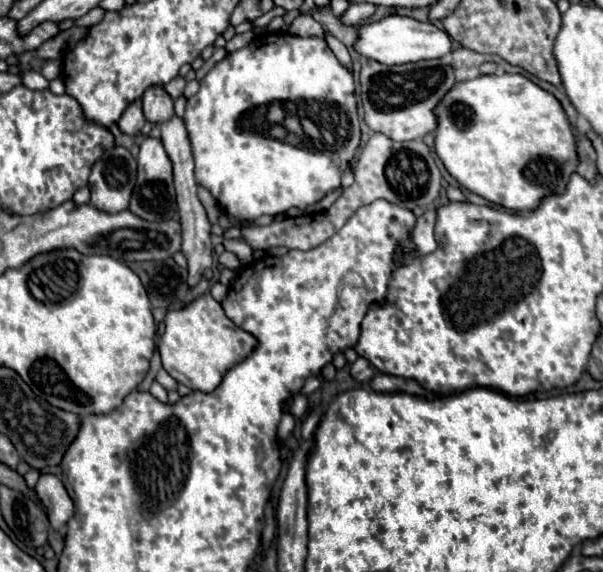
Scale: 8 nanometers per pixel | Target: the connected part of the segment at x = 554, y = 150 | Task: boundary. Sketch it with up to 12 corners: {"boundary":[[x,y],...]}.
{"boundary":[[521,74],[457,82],[435,152],[509,210],[579,166],[561,102]]}

